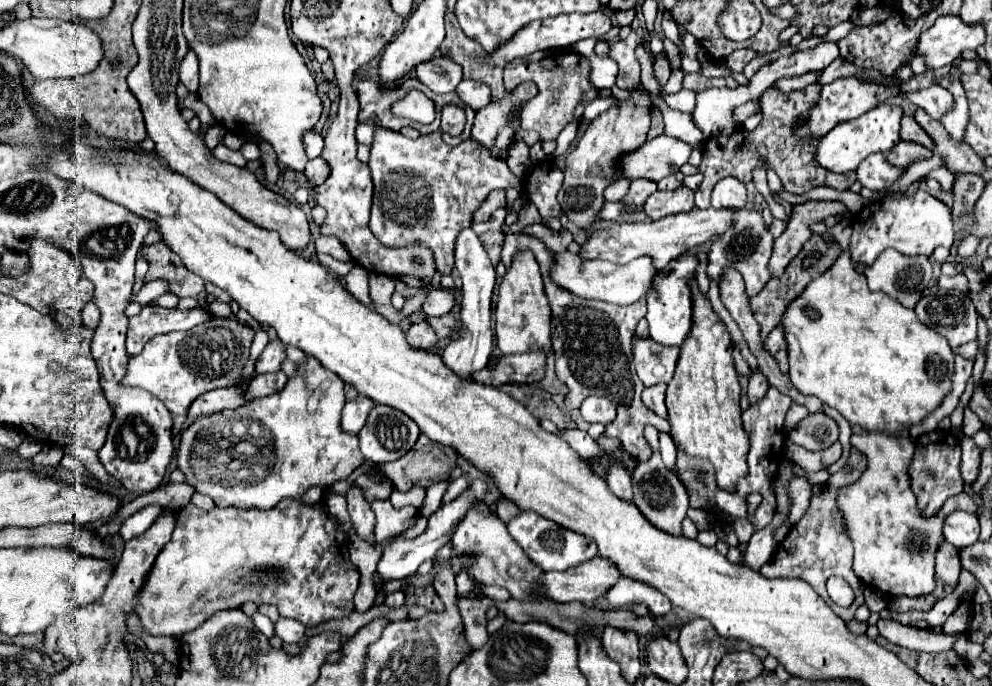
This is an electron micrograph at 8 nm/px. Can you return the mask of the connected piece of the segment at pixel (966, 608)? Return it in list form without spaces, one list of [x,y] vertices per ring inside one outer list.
[[[962,604],[954,614],[950,614],[950,618],[942,624],[944,628],[944,634],[950,634],[950,632],[966,632],[968,624],[970,624],[970,604]]]

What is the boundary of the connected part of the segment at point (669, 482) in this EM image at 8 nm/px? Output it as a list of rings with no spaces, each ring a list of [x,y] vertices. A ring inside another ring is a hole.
[[[656,452],[656,456],[652,454],[650,460],[638,464],[634,470],[636,470],[636,472],[632,472],[634,504],[646,516],[646,520],[650,520],[656,528],[660,528],[672,536],[682,536],[682,520],[690,508],[688,506],[688,490],[684,488],[684,484],[664,466],[660,452]],[[638,470],[642,470],[642,472],[638,472]]]

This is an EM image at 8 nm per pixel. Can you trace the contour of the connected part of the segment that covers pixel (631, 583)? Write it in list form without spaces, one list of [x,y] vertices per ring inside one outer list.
[[[620,578],[608,590],[606,598],[616,608],[632,606],[632,604],[644,604],[644,606],[648,606],[650,614],[654,614],[654,616],[664,616],[672,608],[672,602],[666,600],[666,596],[660,590],[652,588],[650,584],[632,580],[632,578]]]

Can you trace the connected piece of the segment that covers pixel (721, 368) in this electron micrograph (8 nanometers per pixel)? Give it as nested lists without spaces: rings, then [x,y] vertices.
[[[696,280],[690,282],[692,296],[694,296],[694,328],[690,336],[680,346],[680,358],[676,366],[676,374],[668,384],[666,390],[666,408],[668,408],[668,422],[670,422],[670,434],[684,454],[706,458],[716,468],[716,482],[718,488],[734,492],[740,478],[748,476],[748,448],[750,438],[748,432],[742,426],[742,410],[740,410],[740,384],[738,384],[738,372],[734,368],[732,360],[732,340],[724,326],[724,322],[714,314],[708,298],[700,294]]]

